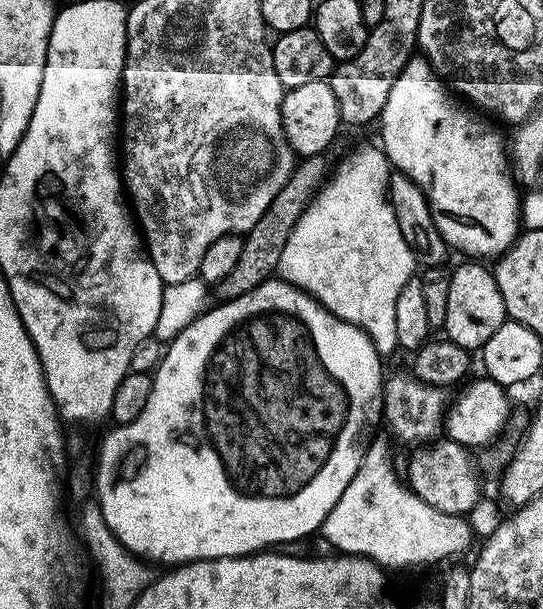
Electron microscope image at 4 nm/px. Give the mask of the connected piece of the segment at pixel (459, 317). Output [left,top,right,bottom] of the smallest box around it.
[443,261,506,353]

